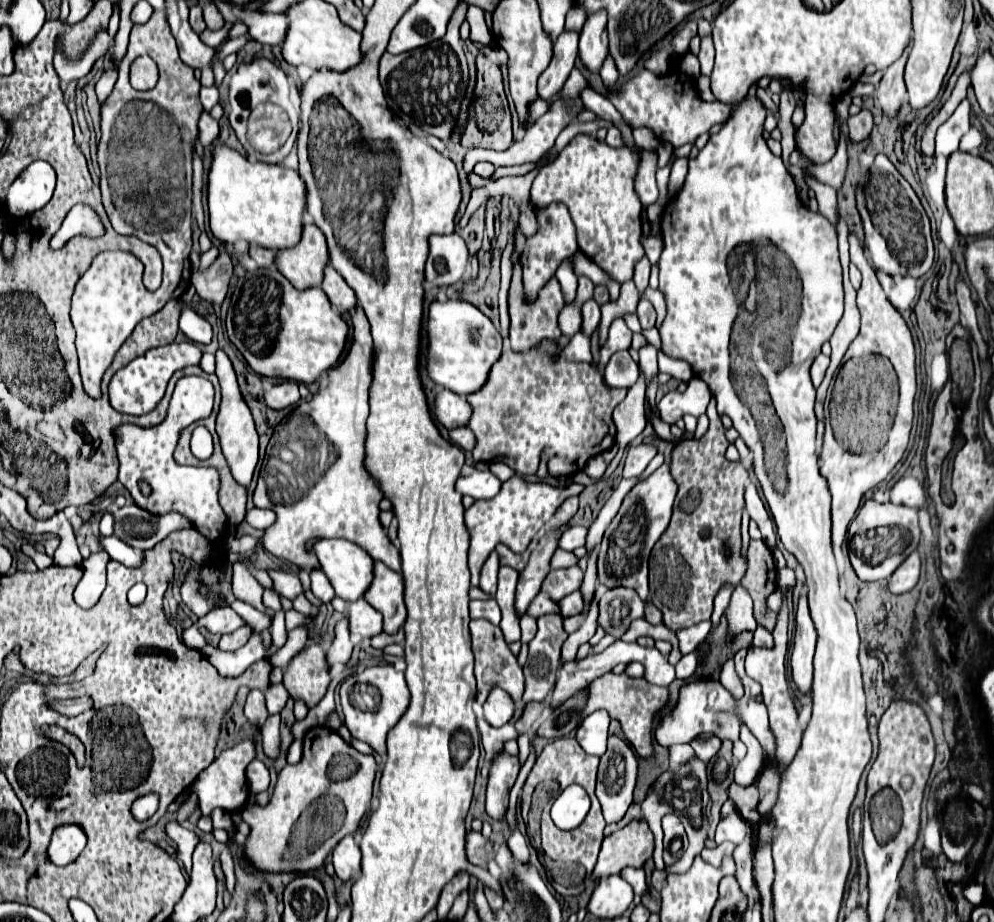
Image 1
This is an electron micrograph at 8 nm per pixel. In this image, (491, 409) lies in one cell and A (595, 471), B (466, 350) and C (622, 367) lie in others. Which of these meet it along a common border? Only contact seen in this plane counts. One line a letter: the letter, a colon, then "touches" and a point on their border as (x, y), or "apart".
A: touches (589, 459)
B: touches (487, 377)
C: touches (605, 366)

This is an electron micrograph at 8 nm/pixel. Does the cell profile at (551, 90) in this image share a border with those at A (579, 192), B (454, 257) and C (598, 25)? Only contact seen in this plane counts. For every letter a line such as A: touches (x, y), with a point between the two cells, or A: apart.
A: apart
B: apart
C: touches (578, 45)

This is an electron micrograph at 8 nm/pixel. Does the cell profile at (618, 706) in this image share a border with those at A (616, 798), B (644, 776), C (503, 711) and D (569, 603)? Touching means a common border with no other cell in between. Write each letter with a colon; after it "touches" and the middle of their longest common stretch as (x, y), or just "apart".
A: touches (631, 748)
B: touches (653, 751)
C: apart
D: apart

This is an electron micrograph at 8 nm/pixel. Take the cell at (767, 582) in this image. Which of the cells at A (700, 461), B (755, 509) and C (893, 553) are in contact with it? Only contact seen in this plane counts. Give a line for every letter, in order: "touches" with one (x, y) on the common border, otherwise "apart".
A: touches (744, 572)
B: touches (767, 544)
C: apart

